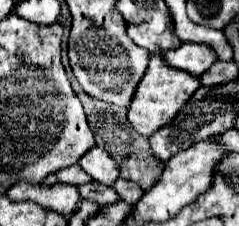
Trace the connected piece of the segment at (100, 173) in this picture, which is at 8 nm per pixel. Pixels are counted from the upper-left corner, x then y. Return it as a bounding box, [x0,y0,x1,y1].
[78,146,118,186]

